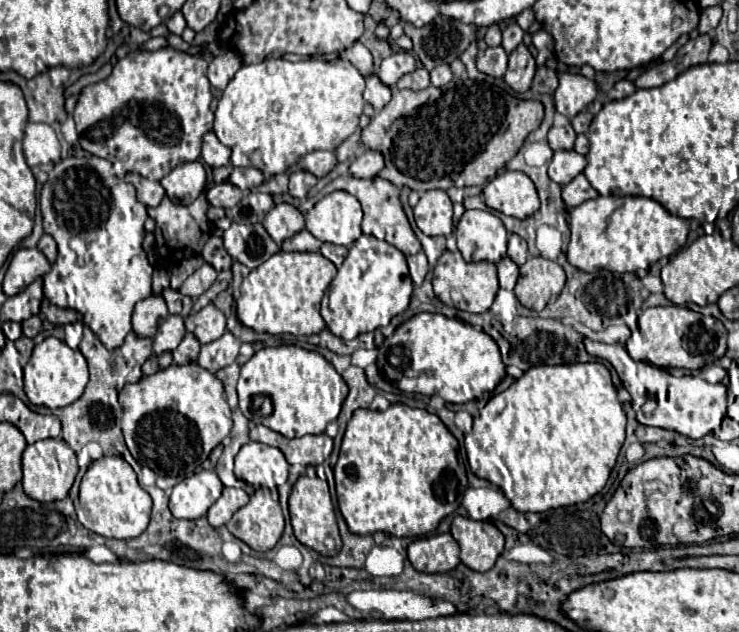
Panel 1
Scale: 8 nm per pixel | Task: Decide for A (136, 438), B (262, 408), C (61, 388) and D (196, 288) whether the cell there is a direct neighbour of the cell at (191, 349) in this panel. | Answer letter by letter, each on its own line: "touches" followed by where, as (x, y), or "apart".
A: touches (184, 364)
B: apart
C: apart
D: apart

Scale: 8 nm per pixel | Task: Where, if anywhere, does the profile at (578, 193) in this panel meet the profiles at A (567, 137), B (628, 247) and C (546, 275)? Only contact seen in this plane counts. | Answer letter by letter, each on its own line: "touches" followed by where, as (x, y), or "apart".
A: apart
B: touches (583, 201)
C: apart

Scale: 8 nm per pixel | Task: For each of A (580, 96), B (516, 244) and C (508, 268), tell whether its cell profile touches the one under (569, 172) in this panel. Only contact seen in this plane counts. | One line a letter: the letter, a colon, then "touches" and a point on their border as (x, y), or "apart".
A: apart
B: apart
C: apart

